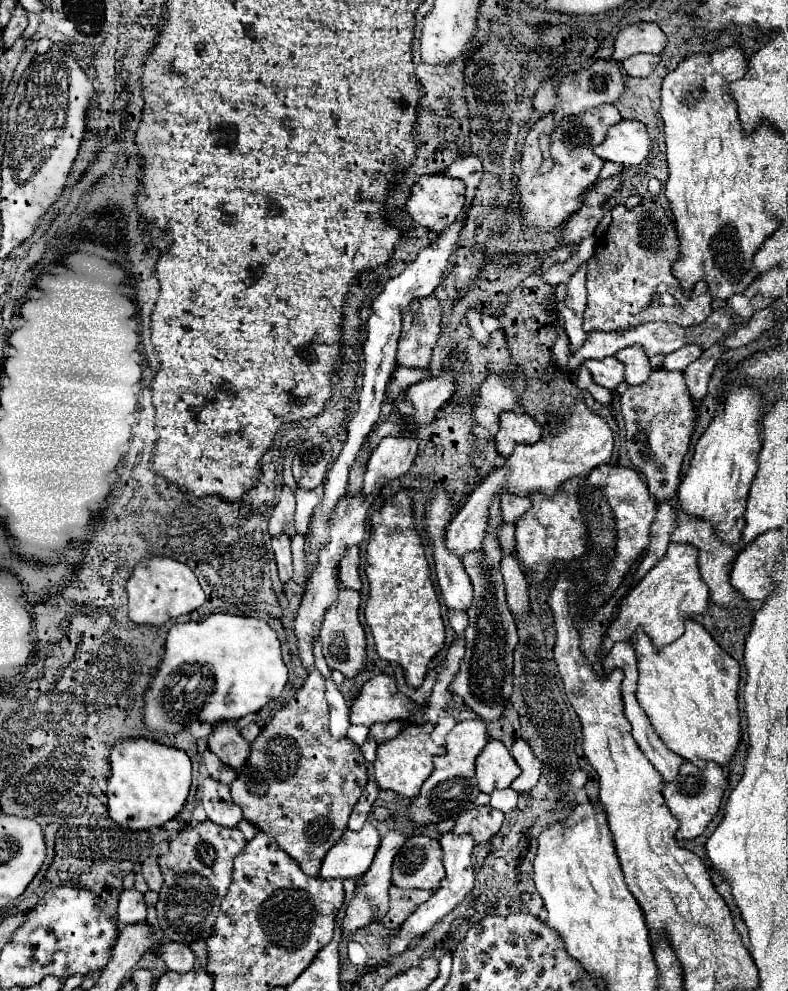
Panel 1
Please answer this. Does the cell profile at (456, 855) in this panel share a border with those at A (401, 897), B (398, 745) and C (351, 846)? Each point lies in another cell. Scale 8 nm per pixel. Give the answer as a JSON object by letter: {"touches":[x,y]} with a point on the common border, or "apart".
{"A":{"touches":[416,910]},"B":"apart","C":"apart"}

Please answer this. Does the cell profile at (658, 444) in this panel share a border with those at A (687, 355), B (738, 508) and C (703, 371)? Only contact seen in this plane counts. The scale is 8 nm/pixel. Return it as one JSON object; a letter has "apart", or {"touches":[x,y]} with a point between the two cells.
{"A":{"touches":[672,371]},"B":{"touches":[678,488]},"C":{"touches":[688,392]}}

